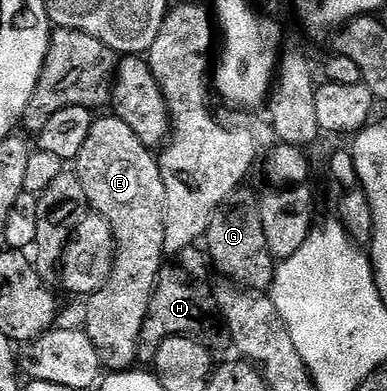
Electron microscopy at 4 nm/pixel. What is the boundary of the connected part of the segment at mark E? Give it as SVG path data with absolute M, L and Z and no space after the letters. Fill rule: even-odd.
M108 113L105 119L93 118L90 137L86 137L86 145L82 145L82 153L74 161L74 173L82 181L89 208L112 226L116 238L116 261L112 272L102 289L87 296L85 303L88 304L82 307L82 327L90 341L94 341L94 349L98 349L101 368L109 372L130 371L137 366L136 354L142 325L154 297L160 268L166 263L166 185L162 185L160 164L153 148L142 145L142 141L138 141L138 133L134 133L126 121L112 113Z

